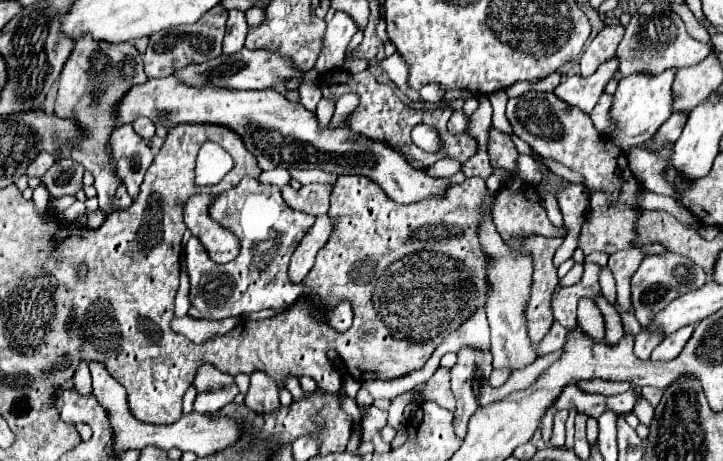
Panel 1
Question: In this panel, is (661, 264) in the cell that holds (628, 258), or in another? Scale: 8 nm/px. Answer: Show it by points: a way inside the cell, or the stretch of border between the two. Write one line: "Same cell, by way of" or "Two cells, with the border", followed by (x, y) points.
Two cells, with the border (632, 310), (631, 279), (635, 271), (640, 267), (643, 259), (648, 255)

